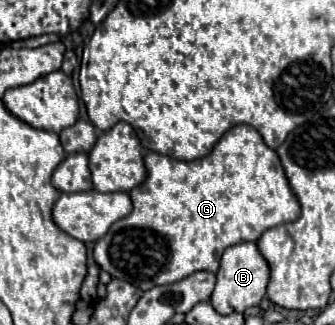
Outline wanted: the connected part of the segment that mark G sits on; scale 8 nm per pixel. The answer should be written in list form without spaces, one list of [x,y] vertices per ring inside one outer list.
[[[247,124],[233,126],[225,132],[205,158],[185,162],[159,152],[149,152],[145,156],[145,166],[149,172],[145,186],[141,184],[129,192],[133,212],[117,220],[109,232],[97,240],[93,250],[93,258],[101,270],[109,272],[113,278],[131,282],[141,290],[179,282],[197,270],[217,272],[225,248],[239,242],[257,242],[265,230],[295,222],[301,216],[301,206],[285,178],[277,152],[271,150],[261,134]]]

